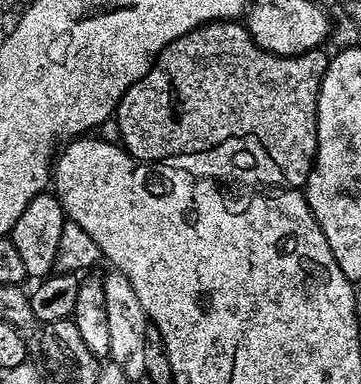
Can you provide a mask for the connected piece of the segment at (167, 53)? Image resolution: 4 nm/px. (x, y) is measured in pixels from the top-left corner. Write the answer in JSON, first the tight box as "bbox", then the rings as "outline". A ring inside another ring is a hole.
{"bbox":[113,21,329,187],"outline":[[[242,21],[205,22],[170,42],[156,56],[149,72],[121,96],[113,115],[119,125],[121,145],[140,162],[159,164],[174,159],[171,158],[174,154],[199,156],[210,146],[219,146],[242,134],[252,134],[265,149],[276,150],[283,157],[281,177],[287,185],[306,187],[317,152],[319,89],[329,61],[325,51],[320,48],[303,54],[274,54],[255,43]]]}

